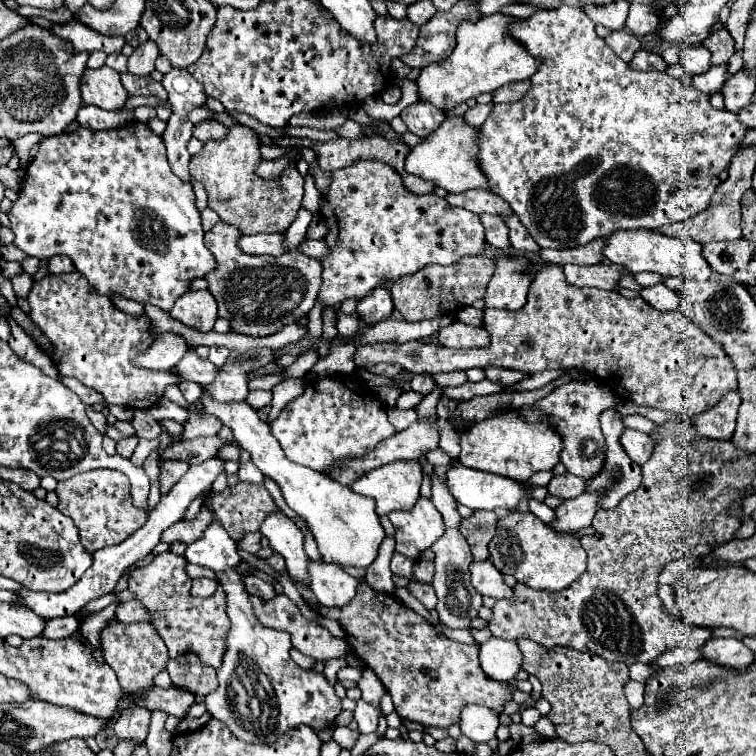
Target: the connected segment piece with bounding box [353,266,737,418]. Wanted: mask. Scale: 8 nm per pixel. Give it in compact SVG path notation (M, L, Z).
M551 266L551 270L543 270L535 282L529 286L527 304L517 312L507 310L487 310L483 318L483 328L491 334L491 346L483 350L447 350L443 346L435 346L429 342L413 340L405 344L397 342L375 342L359 346L353 356L355 366L373 366L379 362L399 364L403 370L413 374L437 374L437 372L453 372L467 368L509 368L521 370L527 374L543 372L543 370L581 370L591 374L593 380L611 388L621 400L629 400L637 406L659 408L665 412L673 412L679 416L695 416L711 406L715 406L727 392L737 390L737 374L735 366L731 366L725 350L699 330L693 322L683 318L679 310L675 312L659 312L643 298L623 298L617 290L601 290L601 288L579 288L567 286L563 278L563 270L559 266Z

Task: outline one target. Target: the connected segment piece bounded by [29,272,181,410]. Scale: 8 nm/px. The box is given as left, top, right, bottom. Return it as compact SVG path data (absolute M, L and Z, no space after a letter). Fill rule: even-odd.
M71 272L55 278L45 276L41 282L35 282L29 294L29 304L31 320L55 346L57 370L63 376L73 376L87 388L99 392L105 404L147 410L163 396L169 384L181 382L171 370L157 372L137 370L137 366L131 366L131 358L155 340L149 334L149 318L129 316L111 306L107 298L91 294L91 290L87 290L87 282L83 282L79 274Z

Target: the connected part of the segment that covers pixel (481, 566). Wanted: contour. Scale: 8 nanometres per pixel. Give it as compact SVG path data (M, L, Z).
M487 560L487 562L473 562L471 564L471 584L475 586L475 590L481 596L491 596L495 600L505 598L509 602L515 602L513 588L509 588L503 582L503 576L491 564L491 560Z

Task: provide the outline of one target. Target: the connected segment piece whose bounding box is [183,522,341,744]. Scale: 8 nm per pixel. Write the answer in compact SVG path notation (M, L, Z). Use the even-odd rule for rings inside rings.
M213 522L201 540L187 546L183 558L191 564L203 564L217 574L217 582L223 586L227 596L227 616L231 620L225 640L227 648L221 668L217 670L219 686L215 692L205 696L207 712L225 722L239 740L255 744L271 744L277 736L299 724L311 726L313 730L333 726L335 716L341 712L341 702L335 696L335 690L327 684L323 673L293 664L288 652L292 648L291 636L287 632L267 628L257 620L243 578L237 572L237 566L241 564L237 544L227 536L223 526ZM253 672L259 674L259 678L251 678Z

